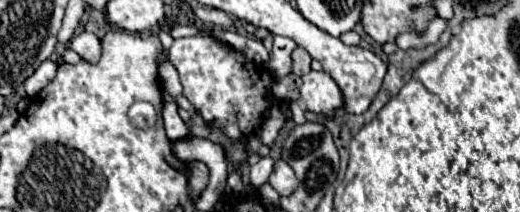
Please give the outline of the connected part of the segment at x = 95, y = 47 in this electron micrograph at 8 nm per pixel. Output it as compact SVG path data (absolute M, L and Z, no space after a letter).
M80 31L78 35L72 37L70 49L74 49L82 59L96 63L100 59L100 39L94 33Z

